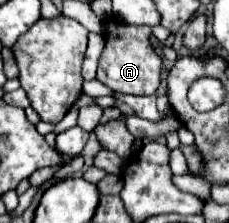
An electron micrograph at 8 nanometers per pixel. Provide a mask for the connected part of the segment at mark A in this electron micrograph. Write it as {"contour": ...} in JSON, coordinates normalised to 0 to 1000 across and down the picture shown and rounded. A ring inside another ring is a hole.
{"contour":[[[476,72],[450,99],[459,215],[424,296],[424,359],[511,422],[677,422],[703,332],[703,260],[651,188],[651,117],[563,117]]]}

